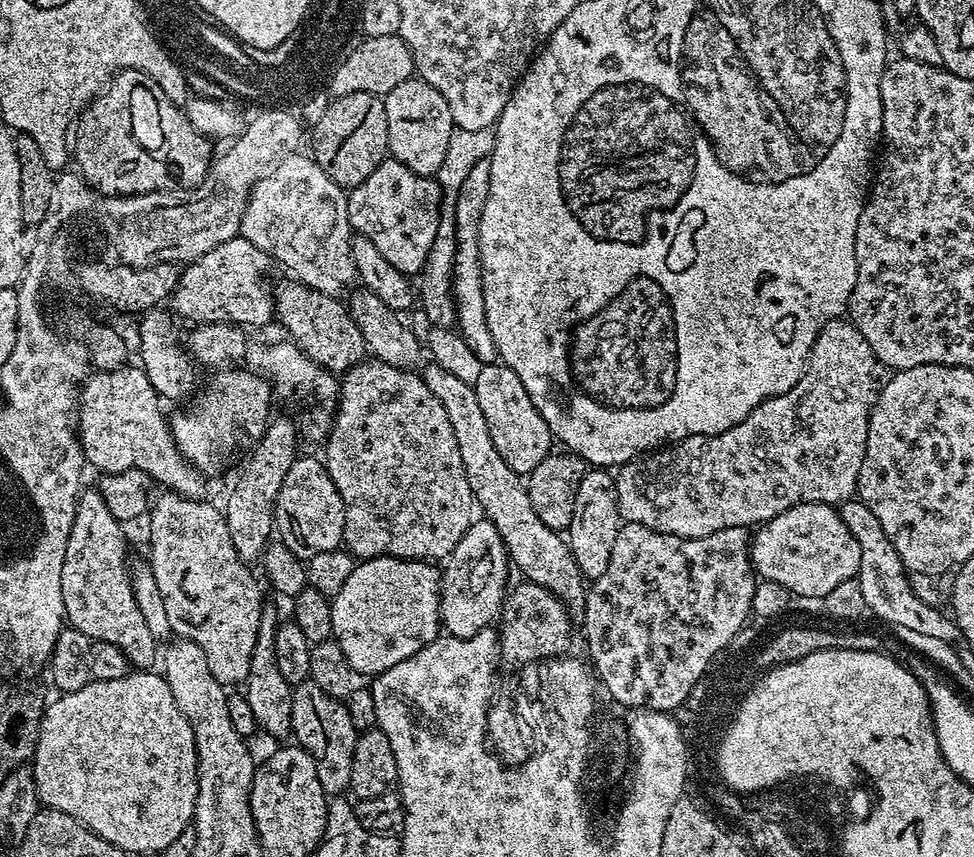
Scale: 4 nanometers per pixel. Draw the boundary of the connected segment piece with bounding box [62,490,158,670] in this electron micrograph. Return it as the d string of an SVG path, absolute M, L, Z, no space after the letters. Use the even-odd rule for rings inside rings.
M85 491L79 501L76 510L76 520L72 523L72 529L68 535L66 554L62 562L62 602L64 603L64 615L71 627L82 630L93 640L102 642L114 642L128 659L129 665L136 670L148 670L157 663L158 637L150 634L150 626L146 626L146 618L142 616L142 610L136 601L132 589L132 578L128 564L124 559L128 556L128 544L124 541L124 532L121 521L116 520L107 505L100 499L99 491Z

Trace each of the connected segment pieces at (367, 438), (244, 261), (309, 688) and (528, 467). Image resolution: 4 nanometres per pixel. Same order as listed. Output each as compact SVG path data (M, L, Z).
M365 358L343 373L339 381L340 397L336 405L332 432L328 435L326 447L326 467L334 486L338 486L338 494L342 494L344 503L344 544L353 557L359 558L364 552L373 552L376 556L396 556L399 560L426 560L440 562L451 556L454 546L466 534L471 526L474 513L474 497L470 490L470 482L466 482L466 466L462 466L462 454L458 450L458 438L454 438L454 426L450 426L450 417L446 415L446 406L434 398L430 386L426 386L423 375L419 371L399 368L387 364L377 358Z
M238 235L230 242L222 242L181 271L180 281L170 297L171 311L179 319L181 316L184 320L193 320L197 326L225 322L249 326L268 324L271 320L273 323L274 296L264 285L268 267L270 261L266 253L244 236Z
M311 682L297 683L292 695L292 726L295 743L314 758L318 780L322 782L325 793L347 793L344 791L354 784L352 767L358 739L358 729L350 718L347 703L326 694L322 686Z
M503 362L480 364L478 370L480 373L474 379L478 406L482 406L482 414L486 417L486 426L490 426L490 438L494 438L498 454L502 454L510 470L521 474L532 472L534 466L553 451L552 431L546 426L542 414L538 414L530 394L526 394L526 386L522 386L518 374L514 374L510 366Z

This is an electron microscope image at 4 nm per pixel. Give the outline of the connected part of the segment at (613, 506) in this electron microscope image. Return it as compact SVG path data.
M593 467L578 486L576 510L572 513L572 524L566 529L566 539L580 567L581 576L589 581L606 574L610 562L610 550L614 550L614 538L622 523L620 507L616 501L616 477L603 467Z

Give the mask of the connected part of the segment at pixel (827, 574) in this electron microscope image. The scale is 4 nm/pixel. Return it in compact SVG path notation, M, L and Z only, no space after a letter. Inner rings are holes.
M799 504L774 519L759 529L760 533L752 536L752 567L760 580L778 582L793 597L818 600L820 597L830 594L834 586L841 582L853 579L860 571L860 551L858 550L858 538L850 532L846 522L842 522L839 511L830 504Z

